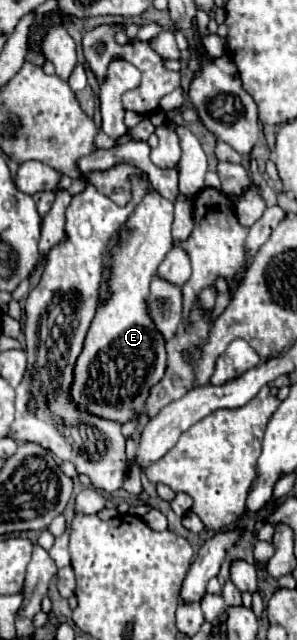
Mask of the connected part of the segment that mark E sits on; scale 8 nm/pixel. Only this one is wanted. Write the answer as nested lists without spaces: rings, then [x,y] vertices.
[[[150,190],[126,220],[126,232],[122,232],[120,244],[112,250],[112,298],[98,306],[84,350],[74,366],[74,402],[82,410],[120,424],[142,412],[148,390],[164,376],[166,368],[164,338],[156,332],[148,316],[146,298],[150,278],[156,274],[158,264],[174,244],[170,234],[172,210],[174,204],[170,200],[162,198],[156,190]]]

